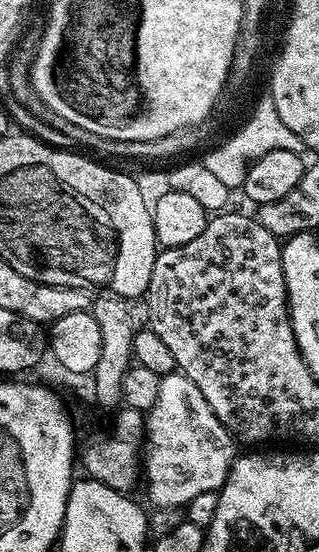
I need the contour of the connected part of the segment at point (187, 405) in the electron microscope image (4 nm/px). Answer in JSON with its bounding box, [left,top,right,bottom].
[142,370,238,508]

